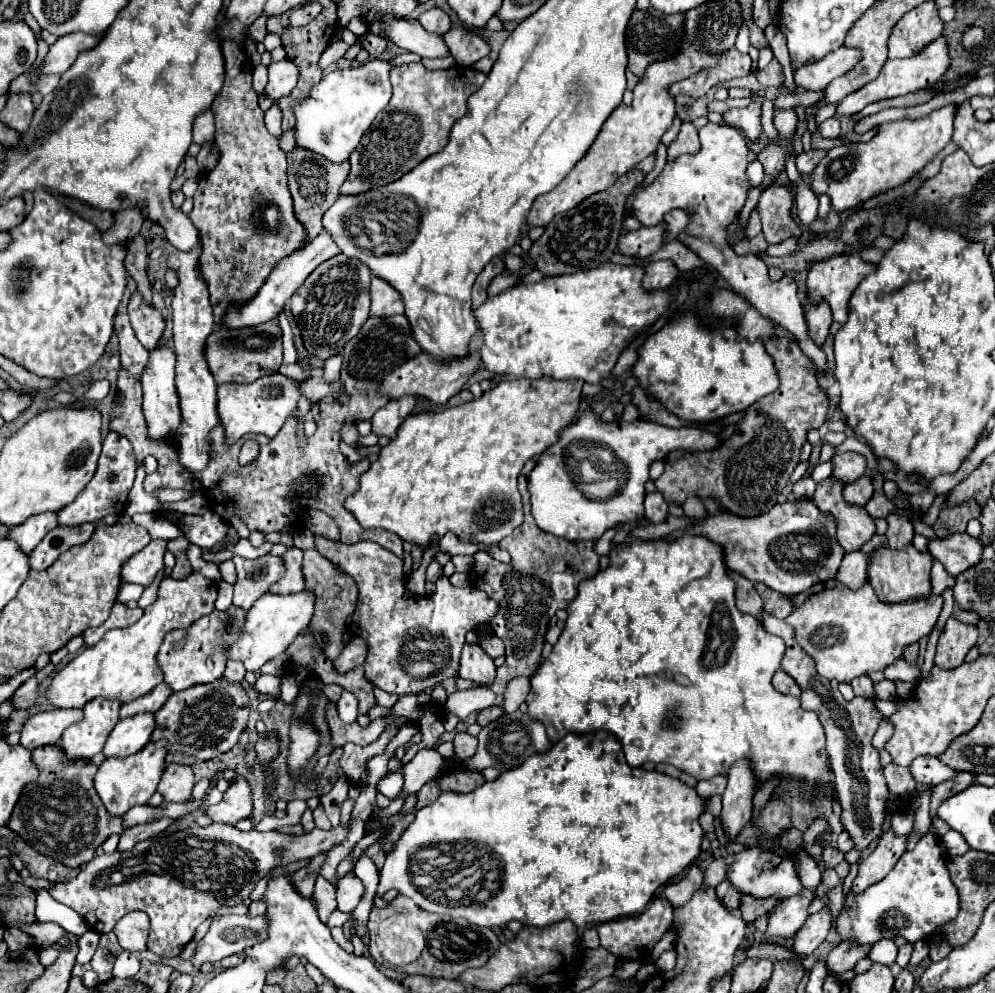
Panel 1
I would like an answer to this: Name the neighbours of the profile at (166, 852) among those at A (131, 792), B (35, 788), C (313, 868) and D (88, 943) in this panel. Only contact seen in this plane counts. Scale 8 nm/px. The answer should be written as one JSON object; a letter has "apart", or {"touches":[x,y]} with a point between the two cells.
{"A":"apart","B":{"touches":[90,859]},"C":{"touches":[317,854]},"D":{"touches":[94,931]}}

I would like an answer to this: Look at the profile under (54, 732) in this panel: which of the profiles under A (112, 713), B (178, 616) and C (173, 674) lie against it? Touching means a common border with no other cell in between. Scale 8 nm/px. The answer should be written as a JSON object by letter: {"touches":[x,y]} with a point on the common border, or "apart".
{"A":{"touches":[71,725]},"B":{"touches":[69,707]},"C":"apart"}

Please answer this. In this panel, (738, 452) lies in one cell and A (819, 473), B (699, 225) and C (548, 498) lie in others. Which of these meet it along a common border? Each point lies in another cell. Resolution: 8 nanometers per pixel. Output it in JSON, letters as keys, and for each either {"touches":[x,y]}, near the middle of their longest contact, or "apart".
{"A":"apart","B":{"touches":[807,355]},"C":{"touches":[706,449]}}

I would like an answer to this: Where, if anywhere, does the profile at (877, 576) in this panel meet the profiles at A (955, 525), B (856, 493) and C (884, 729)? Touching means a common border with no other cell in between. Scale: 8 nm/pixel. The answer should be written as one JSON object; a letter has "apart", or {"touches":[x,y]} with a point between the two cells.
{"A":"apart","B":"apart","C":"apart"}

